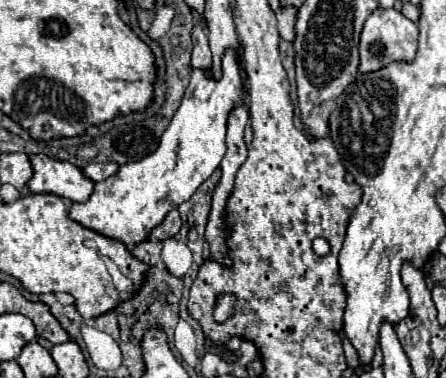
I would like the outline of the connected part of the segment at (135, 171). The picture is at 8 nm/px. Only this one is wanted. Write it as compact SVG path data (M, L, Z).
M227 49L221 59L223 77L215 81L211 69L193 69L189 87L183 95L181 107L165 129L159 149L149 157L121 165L115 175L95 183L91 197L85 203L73 203L69 217L87 229L105 237L119 239L127 247L145 241L153 227L157 227L175 203L187 201L197 187L211 177L225 155L225 133L229 113L245 105L247 93L241 77L241 49Z

